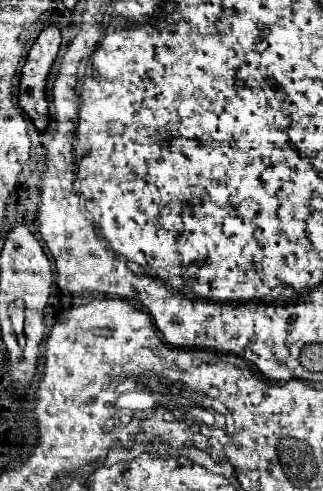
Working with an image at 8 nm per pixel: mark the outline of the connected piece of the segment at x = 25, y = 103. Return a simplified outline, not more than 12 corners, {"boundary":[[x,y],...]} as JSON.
{"boundary":[[45,23],[21,69],[19,107],[45,131],[45,83],[61,45]]}

